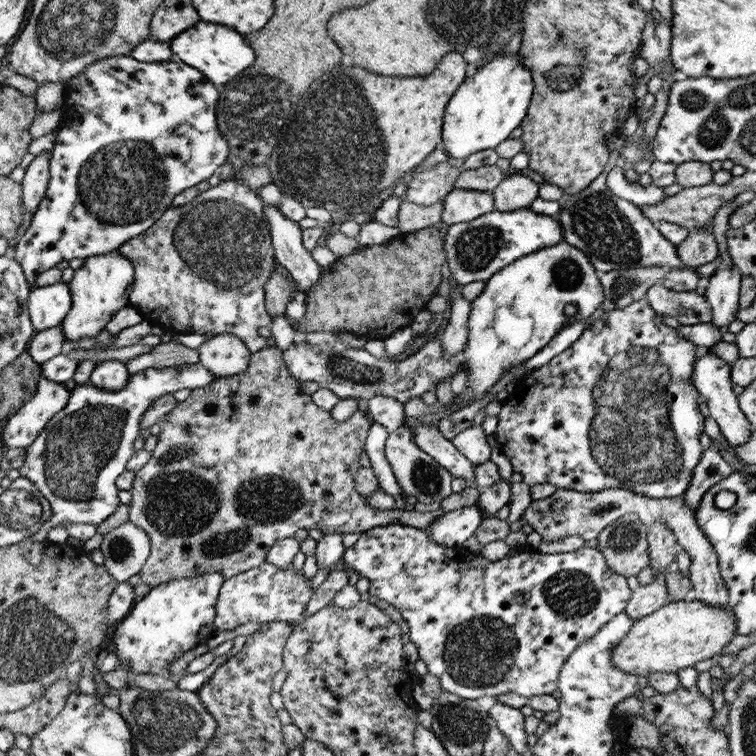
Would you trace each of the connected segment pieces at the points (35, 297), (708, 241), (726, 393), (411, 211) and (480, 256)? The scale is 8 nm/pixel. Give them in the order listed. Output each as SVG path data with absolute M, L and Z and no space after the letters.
M60 281L48 286L34 287L30 296L30 315L36 332L60 326L67 318L73 302L69 283Z
M712 222L704 230L690 230L688 238L676 246L676 253L684 265L692 268L714 262L719 251Z
M710 348L701 349L693 367L691 380L700 399L706 402L710 417L717 422L724 439L728 440L730 448L744 445L744 442L750 438L753 429L740 409L737 397L733 392L731 366L728 362L713 354Z
M443 200L424 206L412 201L406 201L400 207L398 228L401 234L411 234L414 231L432 227L442 221L444 212Z
M524 207L508 212L494 210L474 220L449 225L444 248L452 280L463 287L476 280L487 281L519 258L562 241L564 233L556 216L538 214Z

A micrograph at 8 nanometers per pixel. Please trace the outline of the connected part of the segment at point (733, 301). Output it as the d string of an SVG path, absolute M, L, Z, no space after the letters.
M734 265L717 270L710 276L705 299L712 308L711 323L727 331L732 322L736 322L739 312L739 298L742 274Z

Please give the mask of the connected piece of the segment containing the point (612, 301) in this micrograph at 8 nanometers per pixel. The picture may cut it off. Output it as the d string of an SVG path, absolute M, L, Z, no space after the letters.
M646 266L604 273L600 278L604 291L604 302L600 304L600 308L605 312L626 308L628 304L644 297L652 285L662 284L669 272L668 266Z

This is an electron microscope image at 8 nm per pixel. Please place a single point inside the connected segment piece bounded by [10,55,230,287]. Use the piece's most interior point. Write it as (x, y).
(133, 135)

